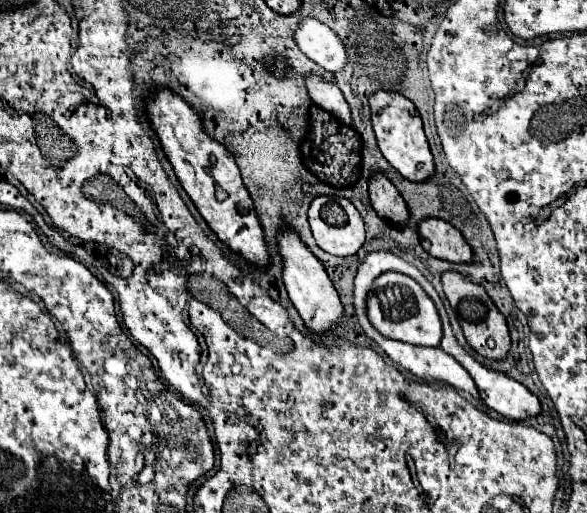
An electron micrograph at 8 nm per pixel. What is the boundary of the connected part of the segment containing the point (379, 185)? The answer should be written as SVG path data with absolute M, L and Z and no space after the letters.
M373 174L369 178L369 198L375 208L375 212L389 220L395 226L405 226L409 218L409 210L405 206L405 200L401 198L399 190L389 182L383 174Z

